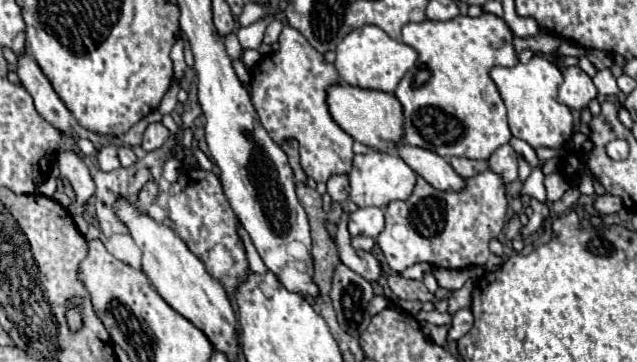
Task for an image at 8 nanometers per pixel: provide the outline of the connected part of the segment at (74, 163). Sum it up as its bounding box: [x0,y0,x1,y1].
[57,150,95,214]

